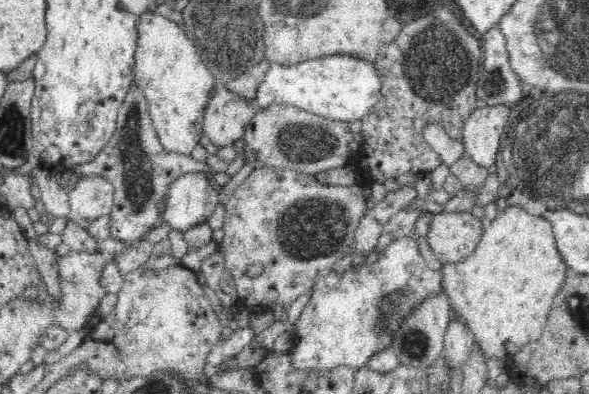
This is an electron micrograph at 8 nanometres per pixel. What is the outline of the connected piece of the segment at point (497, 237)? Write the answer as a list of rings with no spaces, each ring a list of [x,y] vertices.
[[[507,206],[501,217],[487,223],[475,251],[467,258],[455,264],[443,264],[441,269],[442,287],[449,298],[452,313],[460,315],[468,325],[474,341],[487,358],[507,361],[529,341],[541,336],[555,293],[561,289],[570,270],[557,249],[550,221],[519,206]]]

